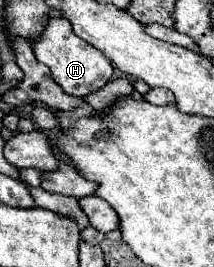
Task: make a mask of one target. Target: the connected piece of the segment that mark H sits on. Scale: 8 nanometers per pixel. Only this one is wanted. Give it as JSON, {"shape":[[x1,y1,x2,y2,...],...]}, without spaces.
{"shape":[[49,18,43,32,31,42,31,48,37,56,37,60,51,70,51,78,61,86,61,90,69,96,87,96,101,86,105,86,113,76,113,66,107,60,107,56,97,50,95,46,89,46,79,36,73,36,71,24,65,18]]}

